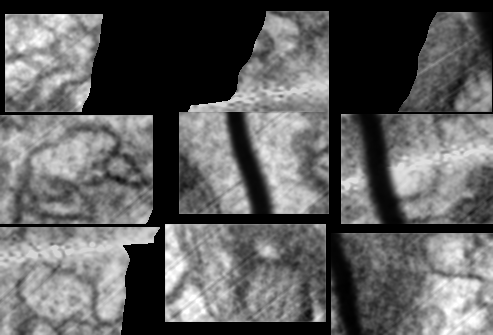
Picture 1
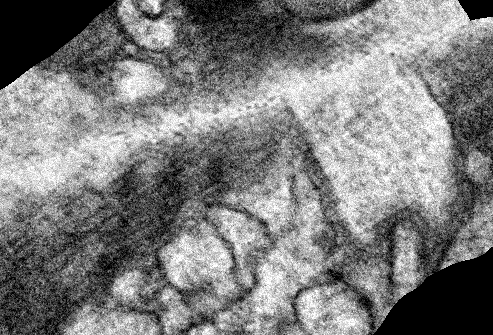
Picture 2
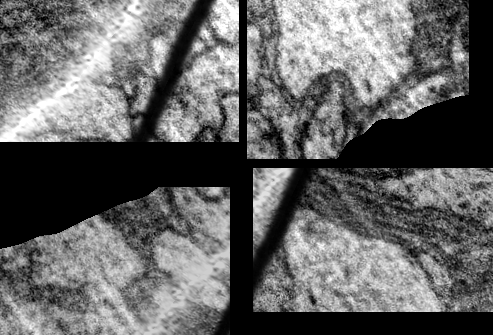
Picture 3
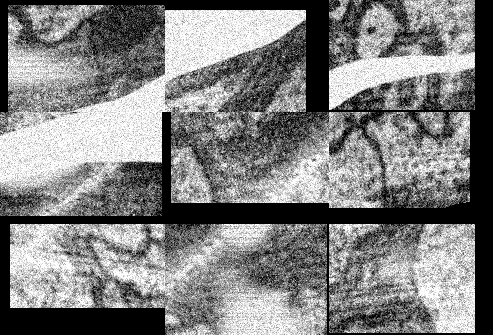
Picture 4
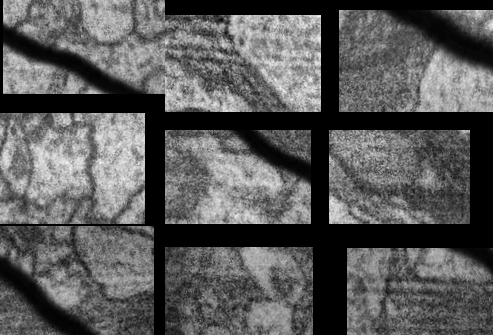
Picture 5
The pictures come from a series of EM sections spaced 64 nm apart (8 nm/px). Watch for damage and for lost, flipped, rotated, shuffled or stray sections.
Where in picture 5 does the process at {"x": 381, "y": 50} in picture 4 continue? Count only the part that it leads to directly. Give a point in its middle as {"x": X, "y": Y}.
{"x": 271, "y": 321}

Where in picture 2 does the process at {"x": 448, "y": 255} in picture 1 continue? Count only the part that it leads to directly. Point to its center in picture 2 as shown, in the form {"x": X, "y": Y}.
{"x": 123, "y": 287}

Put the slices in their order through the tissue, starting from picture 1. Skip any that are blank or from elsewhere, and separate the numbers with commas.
1, 5, 2, 3, 4

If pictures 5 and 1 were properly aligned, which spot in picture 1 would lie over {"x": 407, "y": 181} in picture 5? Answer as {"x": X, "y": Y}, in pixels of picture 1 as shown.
{"x": 258, "y": 267}

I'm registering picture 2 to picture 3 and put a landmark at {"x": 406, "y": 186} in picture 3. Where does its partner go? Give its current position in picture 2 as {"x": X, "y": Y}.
{"x": 371, "y": 22}

